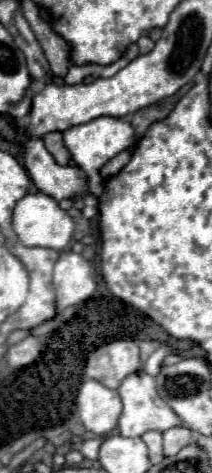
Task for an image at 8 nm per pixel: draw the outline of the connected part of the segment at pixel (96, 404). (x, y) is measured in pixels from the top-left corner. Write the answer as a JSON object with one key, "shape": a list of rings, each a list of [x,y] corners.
{"shape":[[[86,379],[78,387],[76,409],[82,419],[82,425],[88,431],[96,435],[108,435],[116,427],[122,401],[114,389],[108,389],[98,381]]]}

